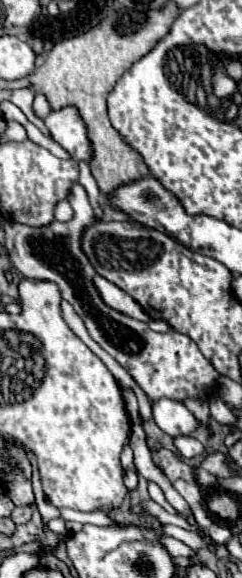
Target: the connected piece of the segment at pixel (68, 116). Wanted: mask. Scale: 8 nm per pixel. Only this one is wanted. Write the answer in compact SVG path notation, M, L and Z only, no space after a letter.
M65 107L43 119L53 141L67 149L75 161L91 159L91 143L87 139L87 129L75 107Z

